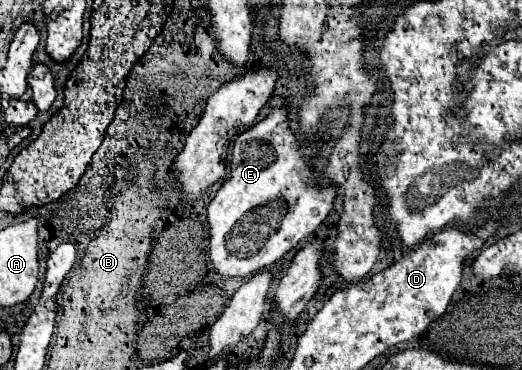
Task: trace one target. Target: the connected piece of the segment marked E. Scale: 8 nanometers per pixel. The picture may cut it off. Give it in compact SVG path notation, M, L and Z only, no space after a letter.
M286 108L244 130L232 146L230 174L208 206L210 262L222 278L246 278L280 260L326 220L336 192L320 190L308 168L312 148L302 148L288 128Z

